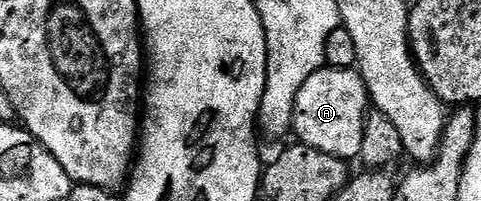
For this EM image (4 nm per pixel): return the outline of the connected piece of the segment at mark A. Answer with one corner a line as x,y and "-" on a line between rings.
324,68
313,72
301,92
297,92
297,104
293,112
293,134
302,145
317,148
329,156
344,160
358,159
361,152
361,136
365,136
365,120
369,113
367,85
358,69
333,70

